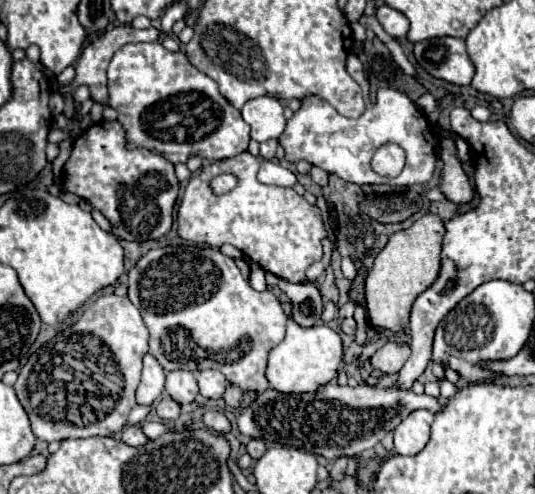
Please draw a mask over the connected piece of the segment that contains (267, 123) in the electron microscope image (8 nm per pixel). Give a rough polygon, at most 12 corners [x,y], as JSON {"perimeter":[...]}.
{"perimeter":[[271,96],[243,106],[243,120],[257,142],[285,130],[283,106]]}

